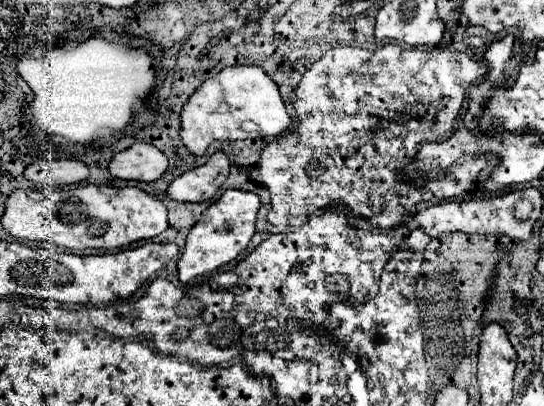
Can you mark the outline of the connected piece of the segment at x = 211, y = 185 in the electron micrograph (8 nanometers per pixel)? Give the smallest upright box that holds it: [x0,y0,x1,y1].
[166,151,230,203]

